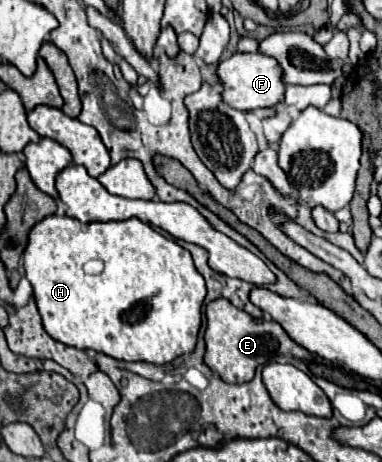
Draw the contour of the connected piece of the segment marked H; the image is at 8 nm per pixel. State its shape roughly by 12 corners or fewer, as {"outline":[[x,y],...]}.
{"outline":[[46,216],[44,330],[116,360],[196,346],[188,250],[138,218]]}

